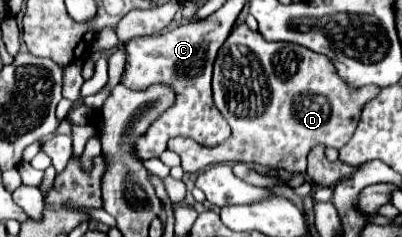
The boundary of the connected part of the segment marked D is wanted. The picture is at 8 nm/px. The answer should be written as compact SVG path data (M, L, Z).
M239 25L231 31L213 65L213 101L221 115L229 121L233 133L227 141L217 147L201 147L191 139L175 137L169 141L167 149L175 151L181 157L181 167L187 173L203 171L209 165L217 163L249 163L267 167L273 171L287 171L287 173L303 173L307 167L307 153L313 145L323 143L327 147L341 149L355 133L355 125L361 117L363 107L379 95L377 85L351 89L345 81L331 69L327 57L319 53L311 53L295 43L271 43L265 41L257 31L251 31L247 25Z

